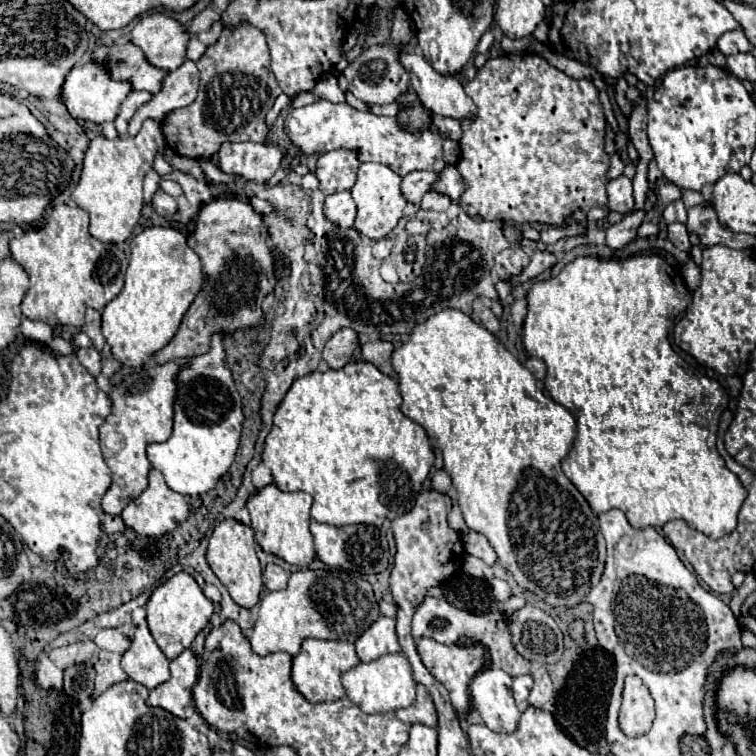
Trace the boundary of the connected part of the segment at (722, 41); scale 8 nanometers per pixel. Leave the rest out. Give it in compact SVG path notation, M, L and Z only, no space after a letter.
M735 29L735 31L723 33L717 41L717 47L721 49L723 55L735 55L735 53L749 53L753 45L749 43L749 39L741 29Z

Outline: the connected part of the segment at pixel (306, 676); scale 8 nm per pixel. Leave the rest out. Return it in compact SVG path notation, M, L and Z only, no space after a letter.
M303 639L301 651L293 657L291 667L291 681L295 689L309 701L309 703L321 703L321 701L333 701L345 697L345 689L341 685L341 673L349 671L351 667L359 665L357 653L353 651L353 643L347 641L333 641L333 639Z

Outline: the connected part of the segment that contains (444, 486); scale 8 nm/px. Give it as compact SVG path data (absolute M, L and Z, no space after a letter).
M437 469L433 475L431 475L431 485L435 491L441 491L441 493L447 493L449 487L451 487L451 477L447 475L447 471L443 469Z

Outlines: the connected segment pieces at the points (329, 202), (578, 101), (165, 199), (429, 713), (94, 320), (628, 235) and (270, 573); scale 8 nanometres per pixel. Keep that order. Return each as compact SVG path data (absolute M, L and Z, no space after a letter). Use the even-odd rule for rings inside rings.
M341 191L341 193L333 193L333 195L325 197L323 213L337 227L349 229L353 225L355 215L357 215L357 207L353 203L351 193L349 191Z
M519 53L519 55L503 55L503 57L489 59L485 63L485 67L481 67L477 71L477 77L467 83L465 93L475 101L475 105L479 109L477 119L461 121L463 137L459 141L459 145L461 145L461 161L457 163L457 169L463 175L463 179L467 181L467 185L469 185L467 191L461 197L461 207L469 215L481 215L485 221L501 219L501 221L515 221L515 223L563 225L567 221L567 217L575 209L589 211L591 207L607 207L607 191L605 191L607 181L605 181L605 175L607 175L607 169L609 169L609 155L603 149L605 147L605 115L603 115L603 107L599 103L599 93L597 93L595 85L589 79L567 77L563 71L549 65L543 57L533 55L533 53Z
M159 189L155 195L153 195L153 209L161 215L161 217L167 217L167 215L173 215L177 211L177 201L165 193L163 189Z
M417 685L417 699L413 701L413 705L405 709L397 709L395 715L407 725L413 725L413 723L425 723L427 727L437 725L437 711L433 707L433 701L429 699L429 693L421 685Z
M87 309L83 331L89 335L89 339L91 339L93 345L97 347L97 351L101 351L103 345L105 345L105 337L103 337L103 333L101 333L101 313L99 313L99 311Z
M635 211L635 213L627 215L621 223L611 225L607 229L607 247L623 249L629 241L633 241L637 237L637 227L643 223L643 219L645 219L645 213Z
M269 563L263 571L263 583L267 587L267 591L281 591L287 587L287 579L289 579L289 573L275 565L275 563Z

